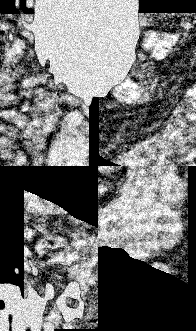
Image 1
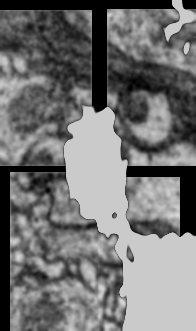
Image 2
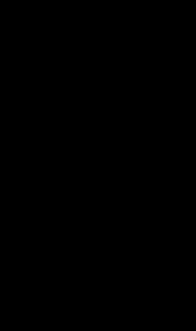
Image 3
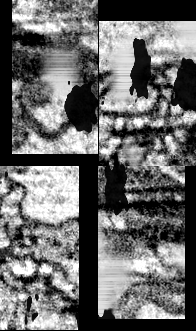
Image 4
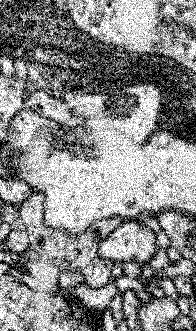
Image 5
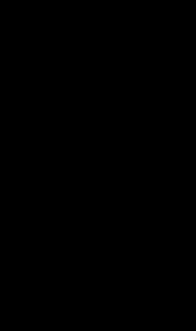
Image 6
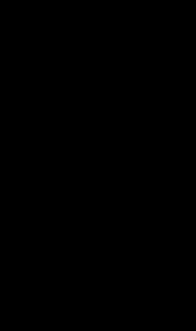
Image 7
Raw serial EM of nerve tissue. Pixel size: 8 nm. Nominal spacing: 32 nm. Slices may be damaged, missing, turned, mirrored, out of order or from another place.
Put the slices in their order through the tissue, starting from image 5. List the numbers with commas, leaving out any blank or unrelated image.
5, 4, 2, 1

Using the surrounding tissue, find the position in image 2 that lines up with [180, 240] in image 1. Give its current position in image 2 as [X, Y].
[190, 142]

